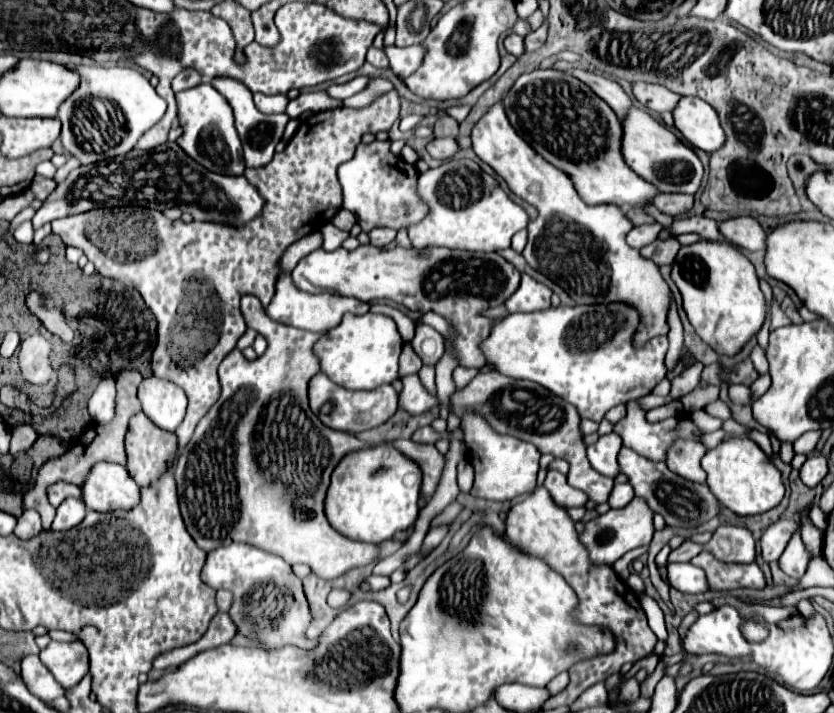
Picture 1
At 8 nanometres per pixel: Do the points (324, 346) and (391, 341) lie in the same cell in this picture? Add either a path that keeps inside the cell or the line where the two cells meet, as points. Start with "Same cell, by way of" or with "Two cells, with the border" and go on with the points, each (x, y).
Same cell, by way of (390, 340)

